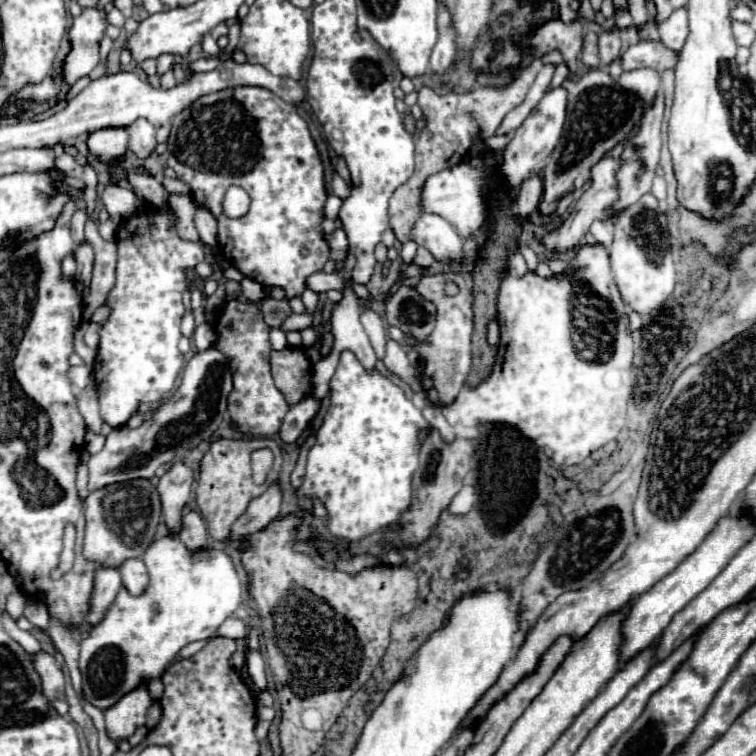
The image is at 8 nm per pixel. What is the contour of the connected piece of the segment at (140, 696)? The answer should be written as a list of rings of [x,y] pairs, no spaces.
[[[142,682],[130,694],[124,694],[114,706],[110,706],[110,710],[104,712],[108,736],[112,740],[120,740],[134,734],[134,730],[144,724],[144,716],[150,704],[152,698],[148,694],[146,682]]]

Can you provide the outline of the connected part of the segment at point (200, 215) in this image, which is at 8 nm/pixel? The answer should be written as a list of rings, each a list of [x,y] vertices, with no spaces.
[[[198,206],[194,214],[194,224],[200,234],[200,240],[204,240],[208,246],[218,244],[218,220],[214,218],[214,214],[210,214],[210,210],[206,210],[204,206]]]

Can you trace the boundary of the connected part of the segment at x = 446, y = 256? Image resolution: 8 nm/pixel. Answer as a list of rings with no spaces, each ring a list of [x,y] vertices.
[[[420,214],[412,226],[412,238],[428,248],[436,260],[462,260],[462,238],[438,214]]]

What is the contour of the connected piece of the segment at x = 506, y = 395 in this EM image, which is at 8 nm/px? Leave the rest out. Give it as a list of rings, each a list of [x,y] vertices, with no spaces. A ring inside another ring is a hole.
[[[584,244],[576,248],[576,256],[572,258],[570,266],[566,268],[566,274],[554,274],[550,278],[542,278],[534,272],[526,272],[524,276],[512,276],[510,266],[506,266],[506,274],[502,274],[502,286],[498,292],[498,324],[500,324],[500,344],[498,344],[498,356],[496,356],[496,364],[494,370],[490,372],[490,376],[486,378],[486,382],[482,382],[482,386],[470,388],[464,386],[462,392],[458,394],[458,398],[442,408],[444,418],[448,420],[448,424],[462,424],[462,426],[486,426],[486,424],[508,424],[518,428],[526,438],[530,438],[538,448],[544,450],[544,454],[554,460],[560,466],[572,466],[572,464],[580,464],[584,462],[592,452],[596,452],[598,448],[602,448],[604,444],[608,444],[610,440],[614,440],[618,436],[618,432],[622,430],[622,426],[626,424],[626,410],[628,410],[628,400],[634,392],[634,384],[636,384],[636,372],[634,372],[634,342],[632,342],[632,334],[628,330],[628,314],[626,314],[626,306],[622,304],[622,298],[618,294],[618,288],[614,284],[612,278],[612,270],[610,270],[610,258],[608,258],[608,250],[604,244]]]

